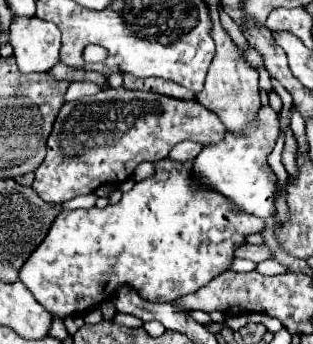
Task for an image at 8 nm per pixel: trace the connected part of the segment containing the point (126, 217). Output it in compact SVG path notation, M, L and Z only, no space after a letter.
M162 158L160 162L154 162L154 168L154 176L136 182L134 188L114 206L106 206L104 210L94 206L90 210L60 212L44 242L34 250L28 262L24 262L18 276L20 282L46 310L54 314L54 318L82 314L86 308L100 304L98 292L102 292L102 298L108 298L118 286L134 288L148 302L174 302L230 270L236 246L242 246L246 236L264 230L262 218L236 210L232 202L214 190L192 186L192 160L176 162Z

